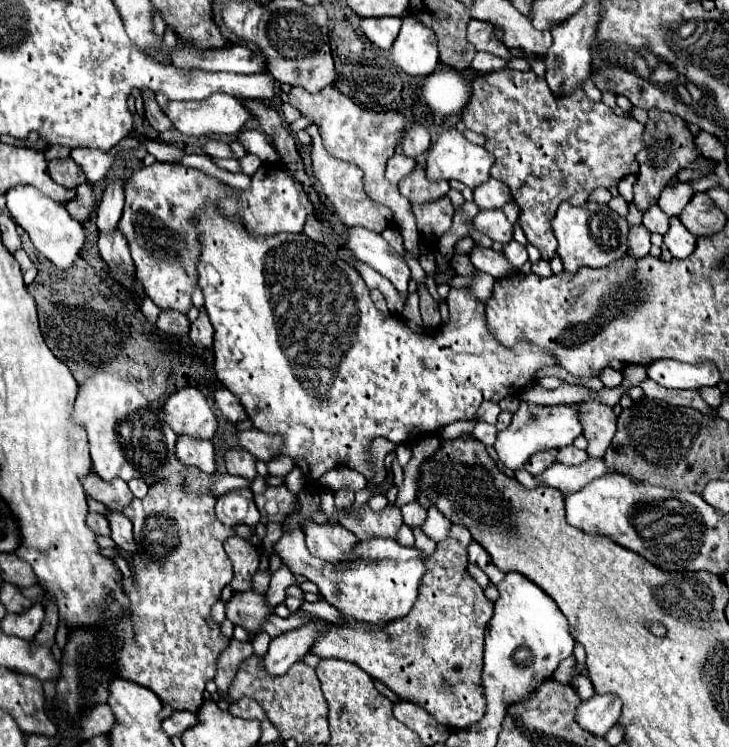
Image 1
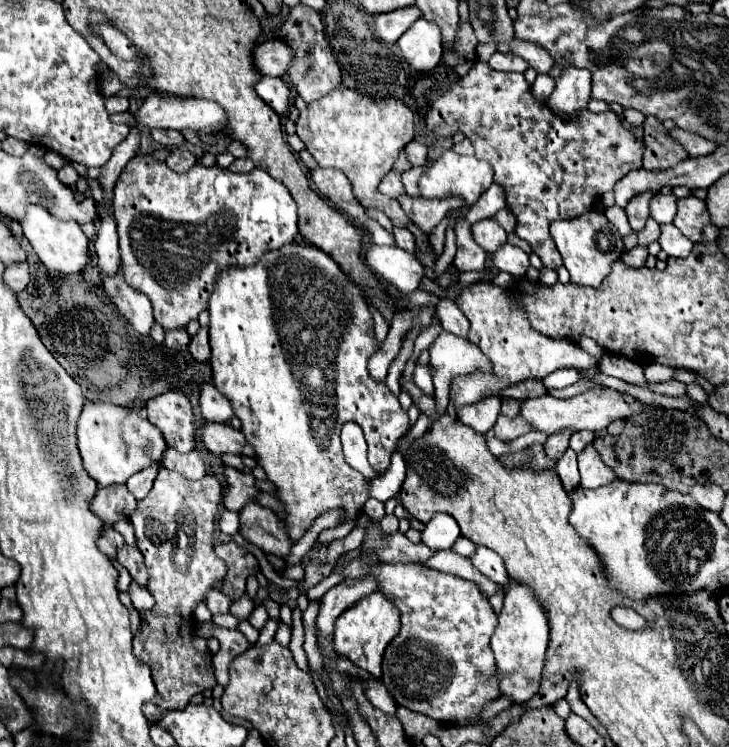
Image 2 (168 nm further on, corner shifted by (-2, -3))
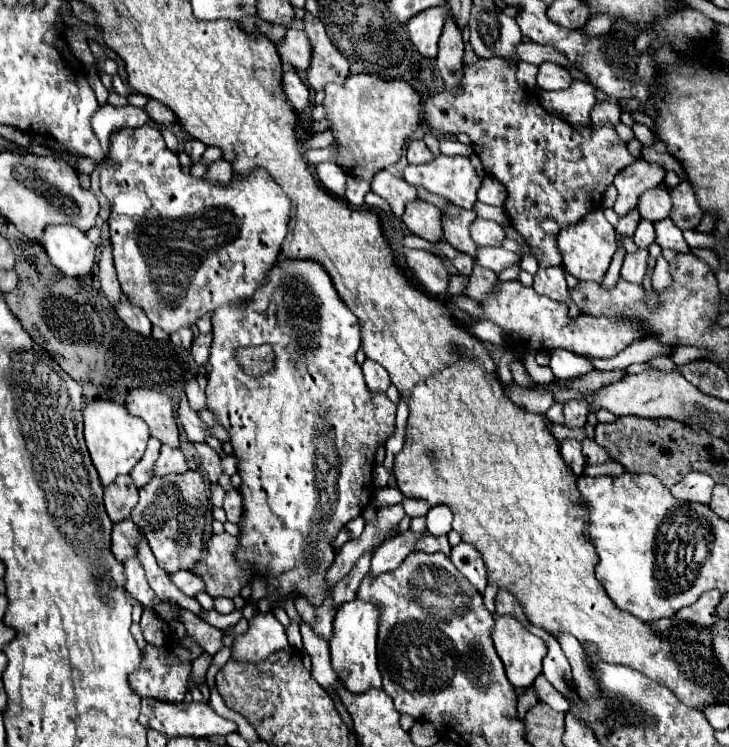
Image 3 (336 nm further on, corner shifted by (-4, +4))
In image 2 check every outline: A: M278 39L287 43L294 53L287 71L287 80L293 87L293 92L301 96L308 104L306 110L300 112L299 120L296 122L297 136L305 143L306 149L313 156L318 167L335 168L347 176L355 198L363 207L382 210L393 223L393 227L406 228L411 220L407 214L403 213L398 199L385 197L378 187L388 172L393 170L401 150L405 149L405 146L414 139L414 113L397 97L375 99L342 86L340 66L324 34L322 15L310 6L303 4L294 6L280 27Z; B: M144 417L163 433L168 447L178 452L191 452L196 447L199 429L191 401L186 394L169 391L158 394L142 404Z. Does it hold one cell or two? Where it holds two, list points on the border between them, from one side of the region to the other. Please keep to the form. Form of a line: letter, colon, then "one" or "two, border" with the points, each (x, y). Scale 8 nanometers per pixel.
A: two, border (341, 85), (324, 94), (308, 104)
B: one

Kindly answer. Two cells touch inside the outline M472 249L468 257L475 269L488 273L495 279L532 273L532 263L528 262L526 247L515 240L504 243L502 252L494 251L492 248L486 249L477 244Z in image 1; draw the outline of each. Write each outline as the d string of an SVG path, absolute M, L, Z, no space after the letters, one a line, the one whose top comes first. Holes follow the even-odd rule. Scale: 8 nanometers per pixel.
M512 240L503 244L502 253L505 254L506 260L510 262L510 266L519 268L528 262L528 251L526 247Z
M475 244L469 253L471 263L475 269L481 272L488 273L495 279L509 277L514 274L522 274L523 276L532 273L531 262L525 262L524 266L514 268L510 266L510 262L506 260L505 254L494 251L492 248L481 247Z

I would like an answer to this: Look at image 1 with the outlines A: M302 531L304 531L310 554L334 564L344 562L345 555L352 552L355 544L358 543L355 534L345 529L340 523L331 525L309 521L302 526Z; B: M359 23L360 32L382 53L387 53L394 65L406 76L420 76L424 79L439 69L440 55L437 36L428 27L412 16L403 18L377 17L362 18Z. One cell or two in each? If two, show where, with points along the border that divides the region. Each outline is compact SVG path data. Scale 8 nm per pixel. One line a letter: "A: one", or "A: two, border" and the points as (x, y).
A: one
B: two, border (402, 18), (396, 36), (388, 53)

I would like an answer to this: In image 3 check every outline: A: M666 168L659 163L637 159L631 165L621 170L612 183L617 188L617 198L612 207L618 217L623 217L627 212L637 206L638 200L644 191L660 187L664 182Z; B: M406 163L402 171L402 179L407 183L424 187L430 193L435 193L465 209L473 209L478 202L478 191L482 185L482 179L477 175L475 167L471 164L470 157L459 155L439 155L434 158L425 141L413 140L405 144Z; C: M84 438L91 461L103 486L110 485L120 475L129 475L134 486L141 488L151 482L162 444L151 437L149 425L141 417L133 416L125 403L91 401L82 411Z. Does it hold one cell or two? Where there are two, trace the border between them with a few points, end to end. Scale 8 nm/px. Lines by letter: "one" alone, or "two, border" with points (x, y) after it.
A: one
B: two, border (434, 158), (429, 162), (421, 164), (406, 163)
C: two, border (151, 437), (146, 442), (143, 454), (127, 473)

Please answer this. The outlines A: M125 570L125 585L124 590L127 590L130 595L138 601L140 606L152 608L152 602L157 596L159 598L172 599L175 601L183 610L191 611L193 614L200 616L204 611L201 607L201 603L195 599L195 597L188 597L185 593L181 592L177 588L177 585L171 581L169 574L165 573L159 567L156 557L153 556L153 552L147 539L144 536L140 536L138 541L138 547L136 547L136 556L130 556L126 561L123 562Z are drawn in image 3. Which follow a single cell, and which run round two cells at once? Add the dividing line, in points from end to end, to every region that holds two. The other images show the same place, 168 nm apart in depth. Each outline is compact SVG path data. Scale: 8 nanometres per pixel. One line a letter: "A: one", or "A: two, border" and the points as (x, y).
A: two, border (137, 556), (144, 569), (148, 585), (156, 595)

